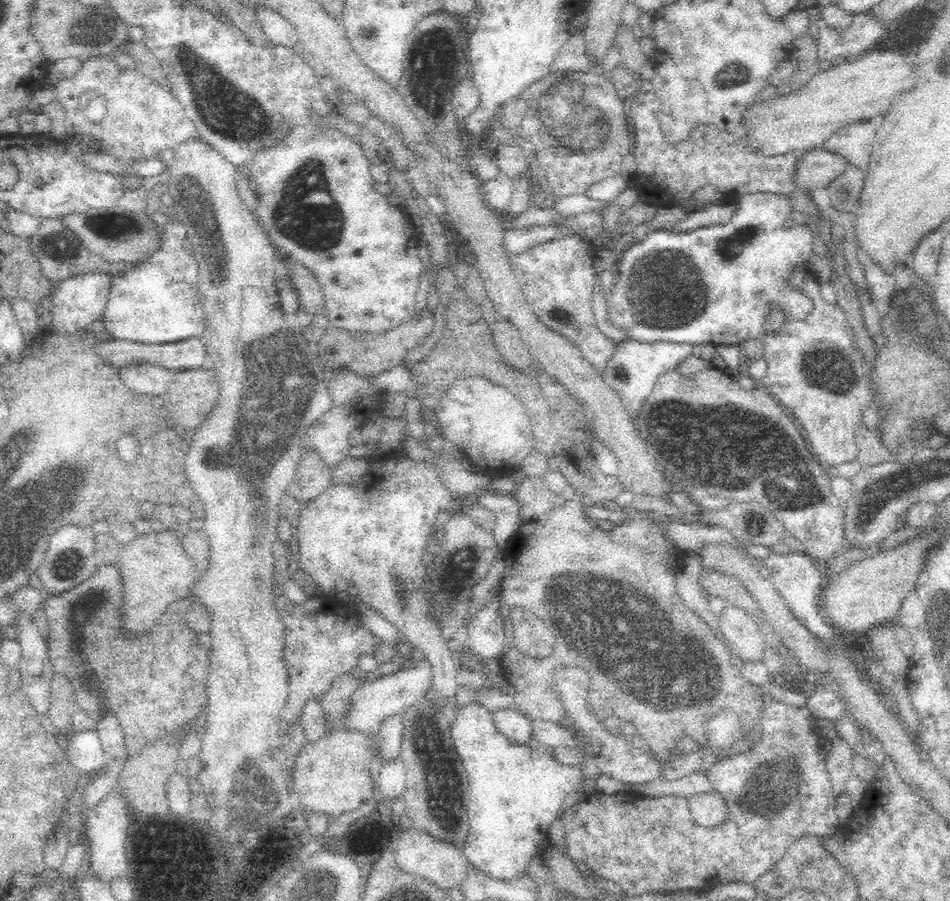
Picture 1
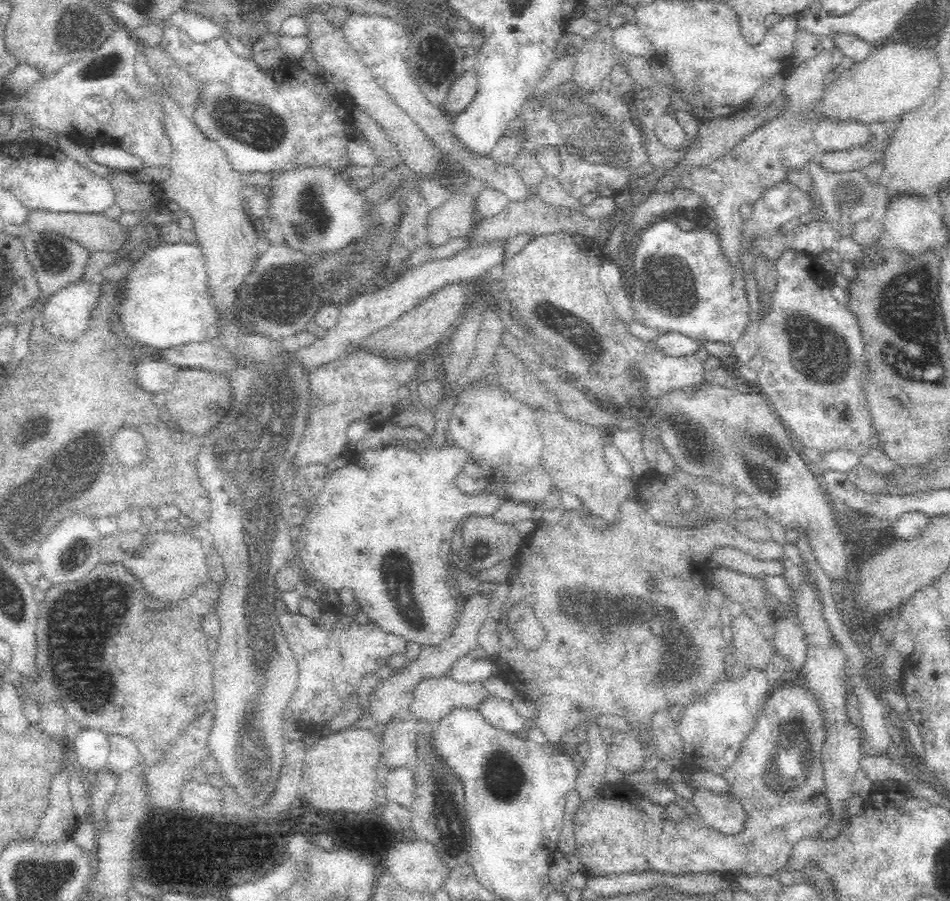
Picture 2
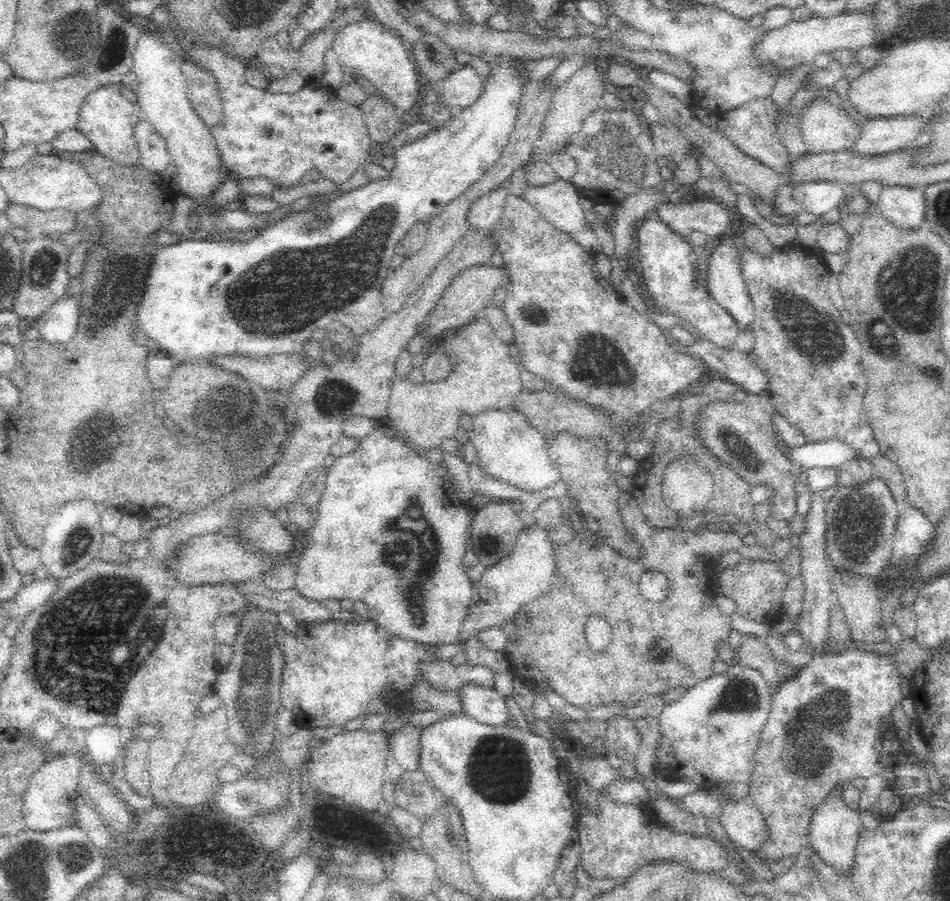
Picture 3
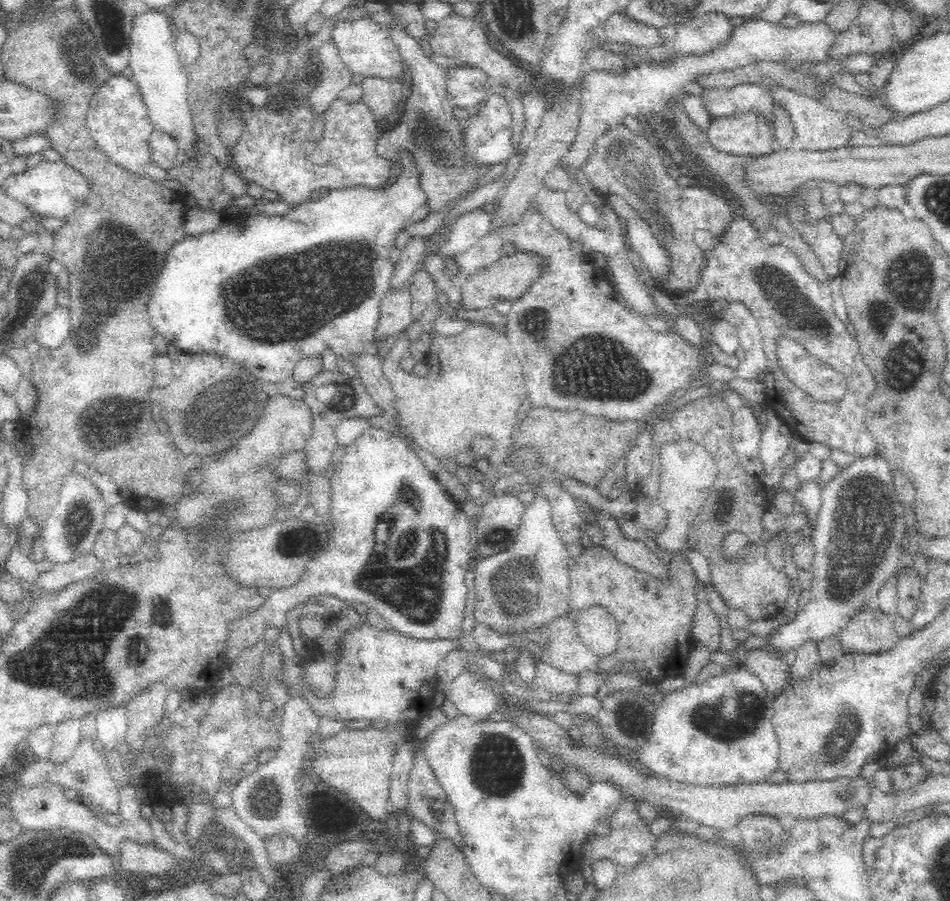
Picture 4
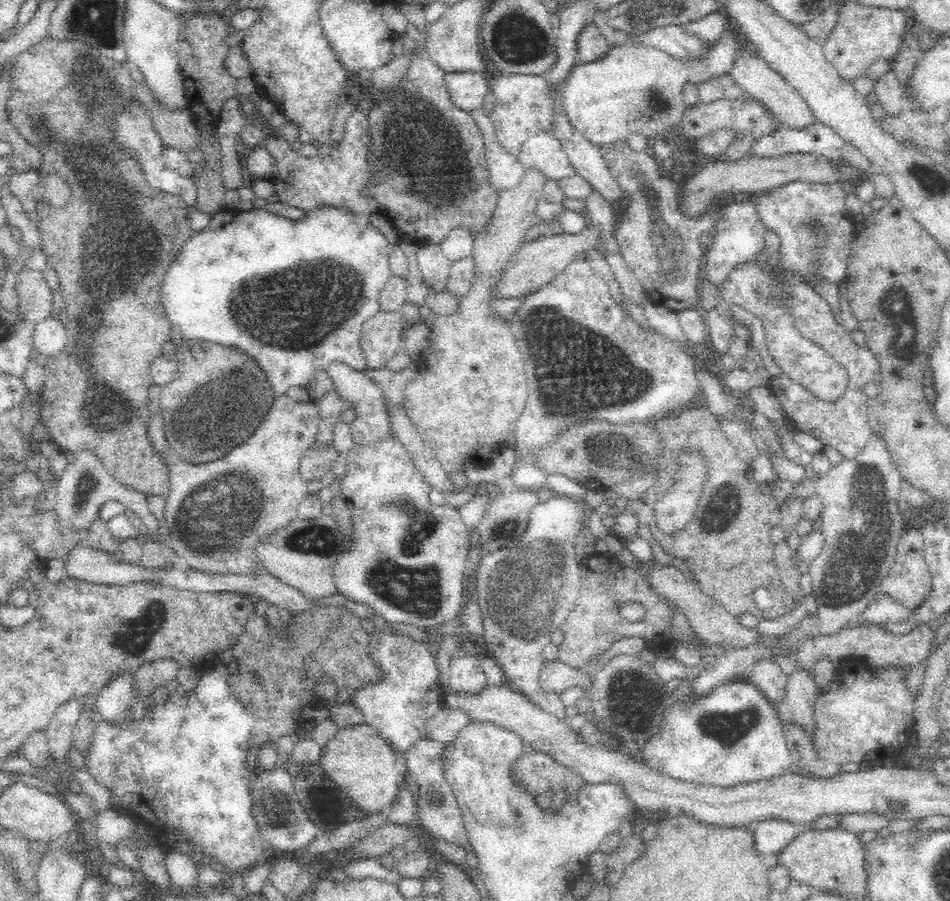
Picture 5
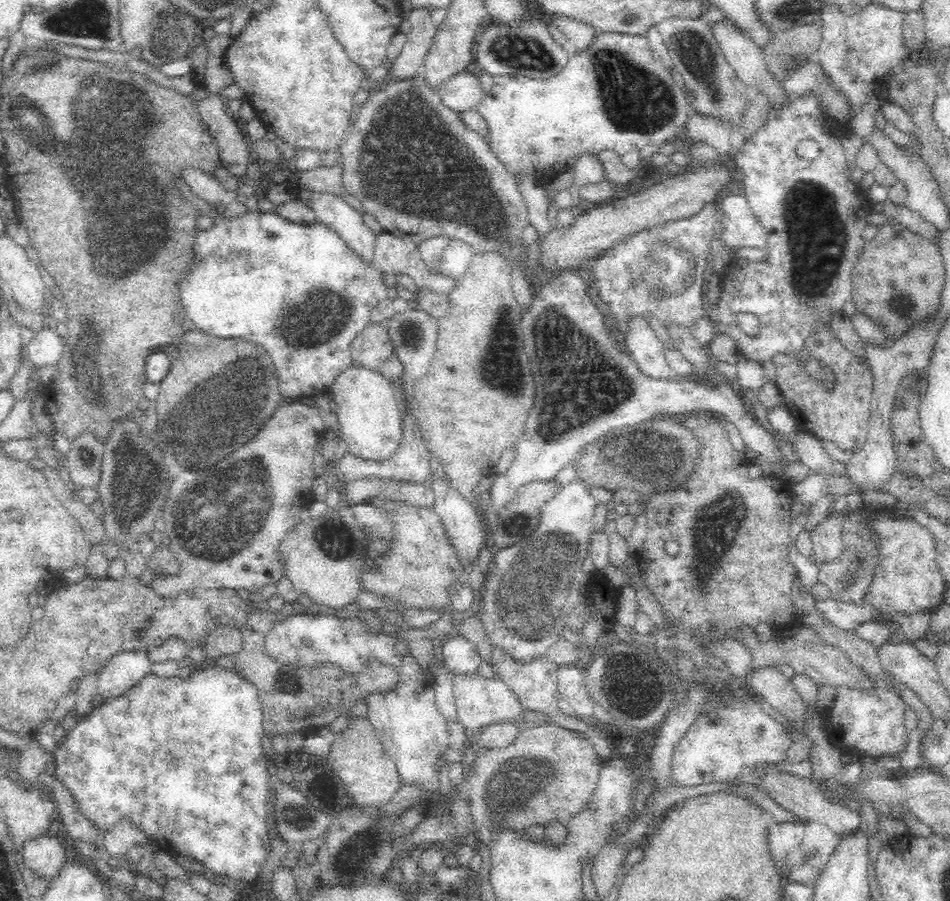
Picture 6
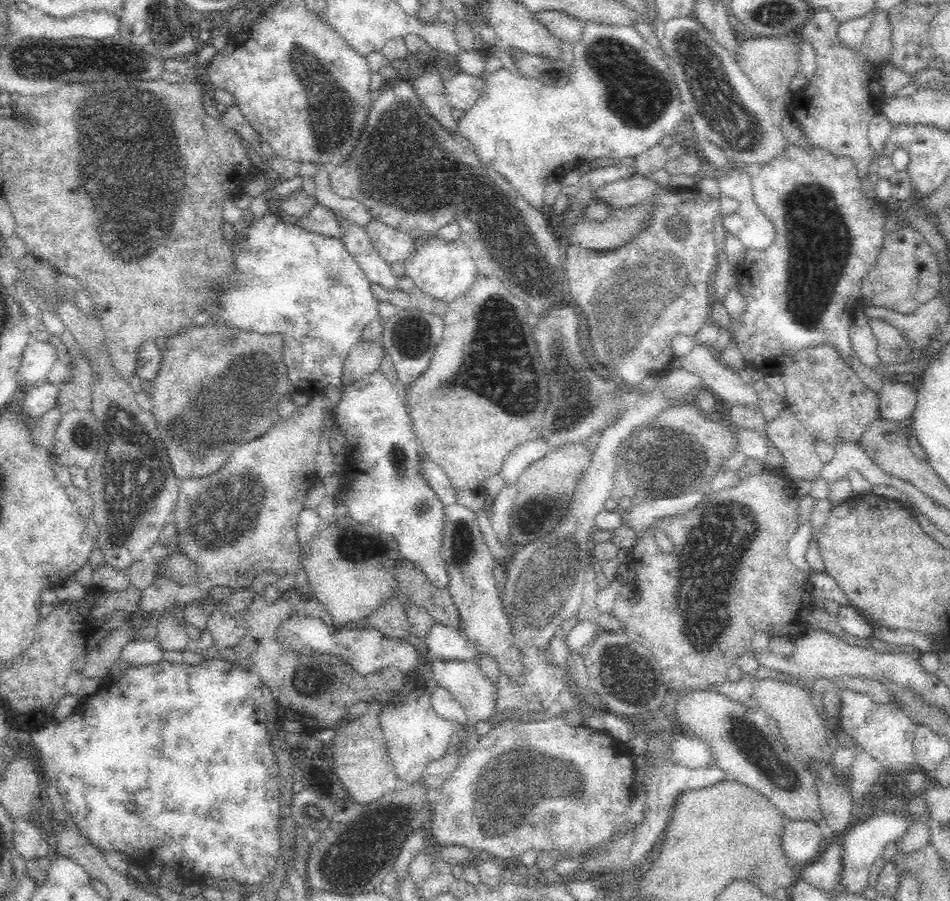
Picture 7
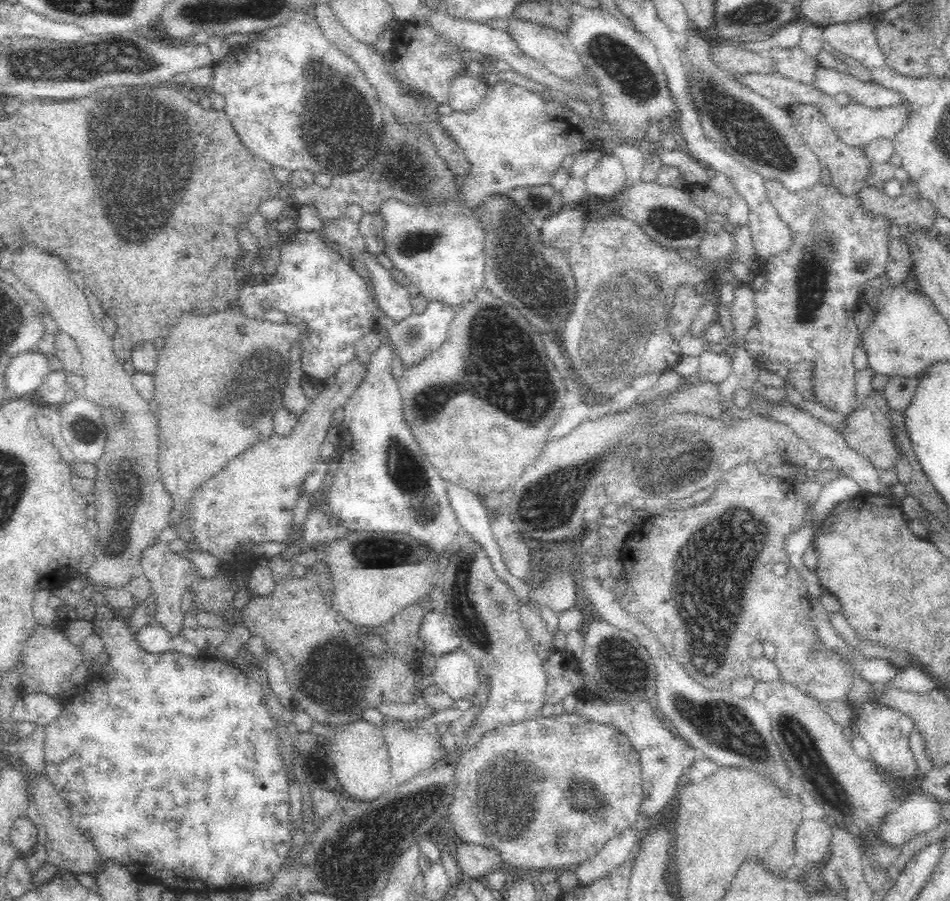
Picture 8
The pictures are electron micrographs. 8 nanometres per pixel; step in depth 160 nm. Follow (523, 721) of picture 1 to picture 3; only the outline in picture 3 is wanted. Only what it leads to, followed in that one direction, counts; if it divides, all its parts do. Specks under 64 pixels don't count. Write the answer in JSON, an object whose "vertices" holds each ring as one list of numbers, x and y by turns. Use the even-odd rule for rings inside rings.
{"vertices":[[466,685,463,687,462,700,464,711,482,724,494,727,514,725,505,696,493,687]]}

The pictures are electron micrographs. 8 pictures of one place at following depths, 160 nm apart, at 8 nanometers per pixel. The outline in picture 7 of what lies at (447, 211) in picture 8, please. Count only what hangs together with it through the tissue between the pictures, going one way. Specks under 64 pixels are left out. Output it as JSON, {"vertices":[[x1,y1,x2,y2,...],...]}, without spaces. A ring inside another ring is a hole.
{"vertices":[[432,239,427,247,420,247,416,244,415,253,409,265,406,265,407,276,410,276,414,284,424,290,426,294,444,300,447,303,460,296,462,292,468,290,469,284,478,274,477,268,472,260,468,247,460,240,442,243]]}

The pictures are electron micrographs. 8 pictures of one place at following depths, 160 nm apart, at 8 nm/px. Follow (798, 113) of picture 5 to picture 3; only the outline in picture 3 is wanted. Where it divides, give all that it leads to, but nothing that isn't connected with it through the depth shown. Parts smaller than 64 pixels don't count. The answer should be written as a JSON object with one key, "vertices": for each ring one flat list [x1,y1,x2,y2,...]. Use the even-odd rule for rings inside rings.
{"vertices":[[825,98,804,111,799,130,812,155,848,151,858,140,860,131,856,120]]}

